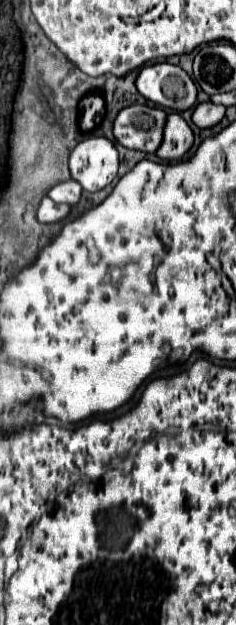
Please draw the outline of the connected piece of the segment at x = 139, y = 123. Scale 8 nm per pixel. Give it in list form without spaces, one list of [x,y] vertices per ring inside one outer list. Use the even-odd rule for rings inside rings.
[[[129,106],[119,112],[113,124],[113,134],[119,144],[131,150],[155,154],[163,142],[167,112],[155,106]]]

